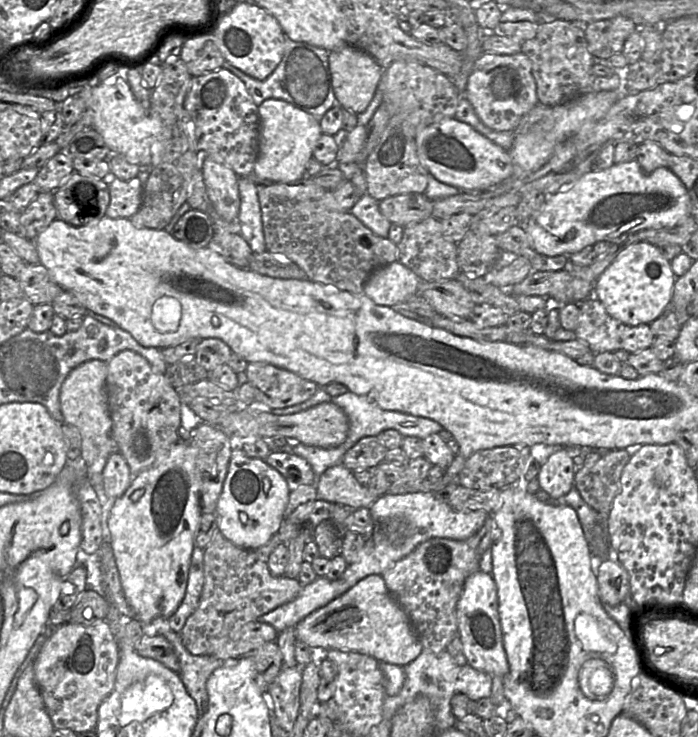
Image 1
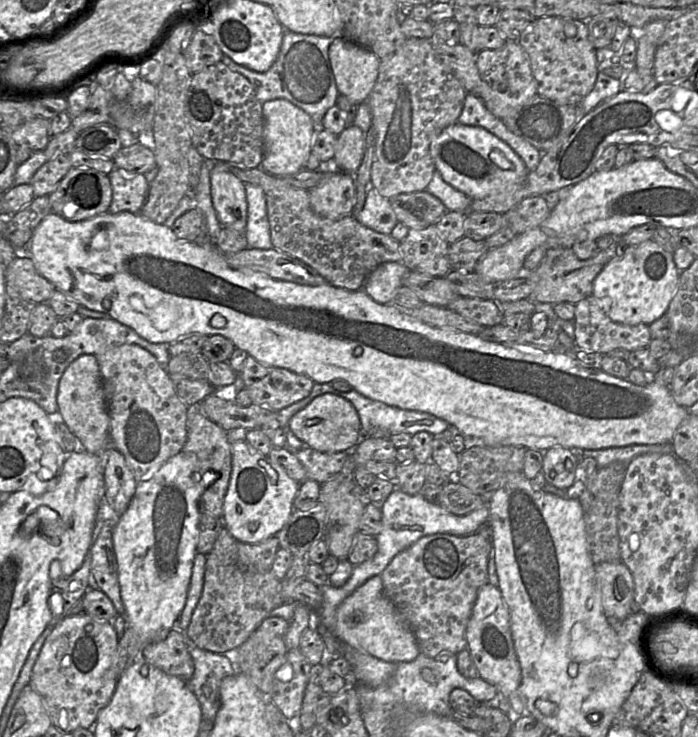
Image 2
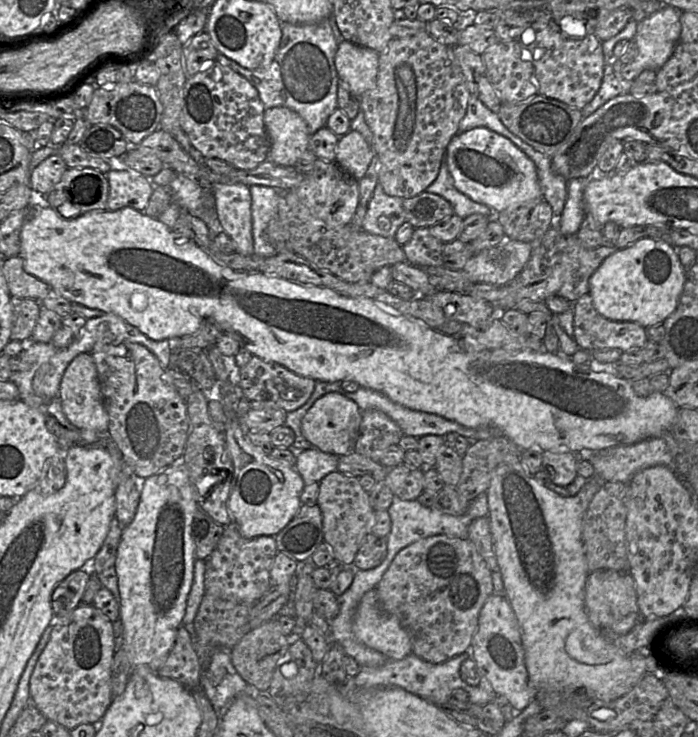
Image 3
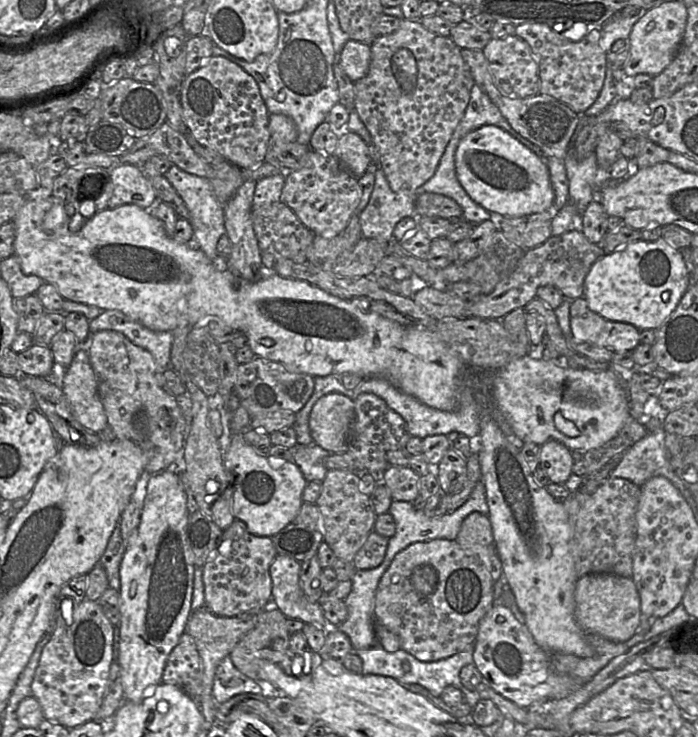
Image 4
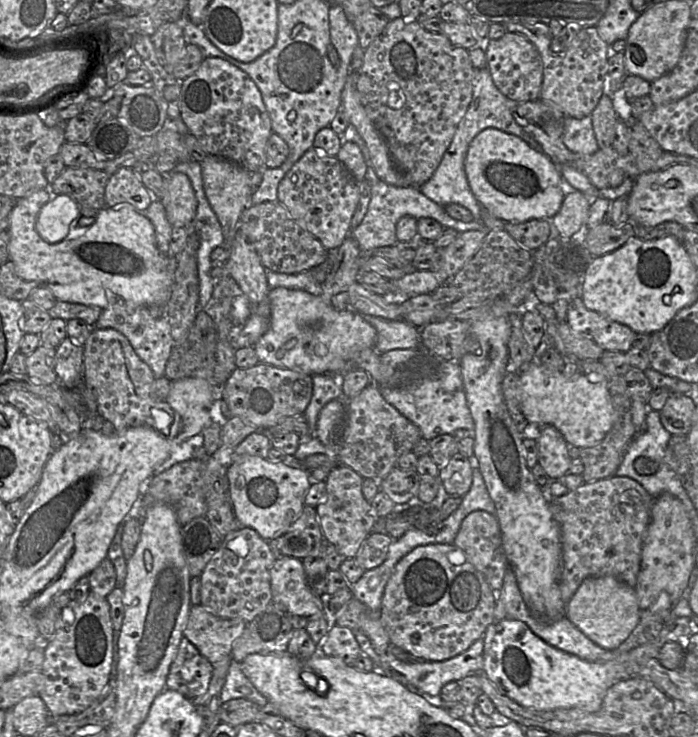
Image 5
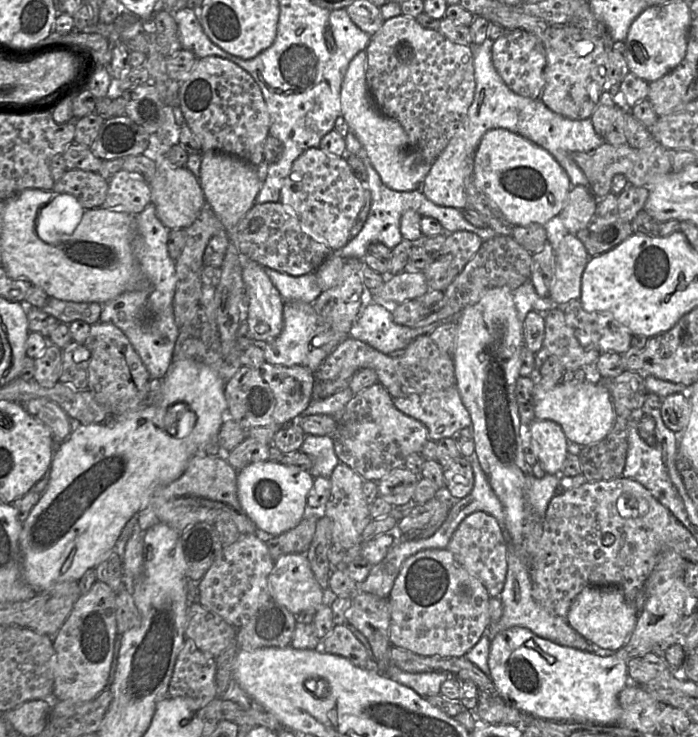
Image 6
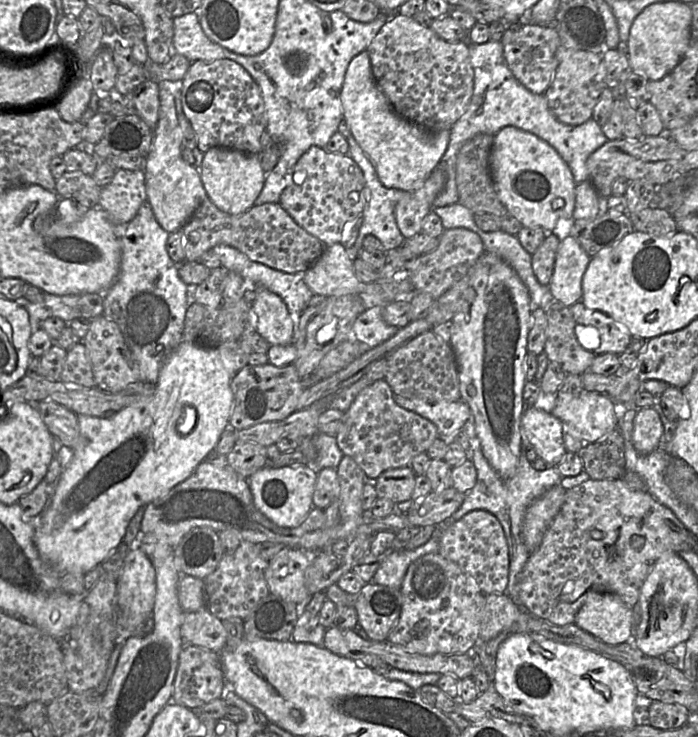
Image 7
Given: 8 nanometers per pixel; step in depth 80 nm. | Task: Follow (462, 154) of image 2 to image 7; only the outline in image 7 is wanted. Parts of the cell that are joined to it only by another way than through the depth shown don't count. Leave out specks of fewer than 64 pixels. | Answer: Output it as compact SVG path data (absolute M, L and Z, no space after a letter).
M514 126L494 135L490 172L499 200L523 227L551 232L559 219L571 219L575 209L575 182L558 152L536 135Z

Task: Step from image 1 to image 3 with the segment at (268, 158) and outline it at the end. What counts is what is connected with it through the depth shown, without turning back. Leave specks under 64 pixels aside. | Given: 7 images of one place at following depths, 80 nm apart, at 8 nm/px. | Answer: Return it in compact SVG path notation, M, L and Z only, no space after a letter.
M274 107L264 112L264 124L269 138L269 159L293 167L309 149L310 133L305 120L286 107Z

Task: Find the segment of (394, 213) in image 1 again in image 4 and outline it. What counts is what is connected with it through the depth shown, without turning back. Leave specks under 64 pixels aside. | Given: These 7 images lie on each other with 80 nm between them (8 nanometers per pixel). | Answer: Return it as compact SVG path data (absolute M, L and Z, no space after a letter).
M424 192L418 194L415 202L417 218L437 217L442 219L459 219L463 210L453 199L440 194Z

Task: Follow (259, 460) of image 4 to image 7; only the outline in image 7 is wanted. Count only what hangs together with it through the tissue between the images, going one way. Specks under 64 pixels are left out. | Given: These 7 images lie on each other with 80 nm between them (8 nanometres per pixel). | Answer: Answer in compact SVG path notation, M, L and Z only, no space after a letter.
M266 465L252 474L248 485L257 509L280 527L298 527L313 507L318 471L311 465L273 467Z

